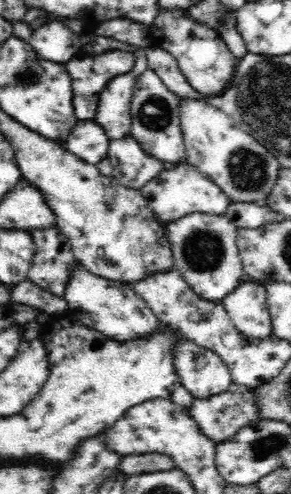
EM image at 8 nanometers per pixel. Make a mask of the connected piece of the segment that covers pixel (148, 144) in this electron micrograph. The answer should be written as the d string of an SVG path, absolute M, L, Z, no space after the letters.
M147 69L139 76L133 90L130 111L132 118L130 135L135 137L145 153L163 161L168 167L185 162L186 150L179 120L179 96L171 92L151 69Z

